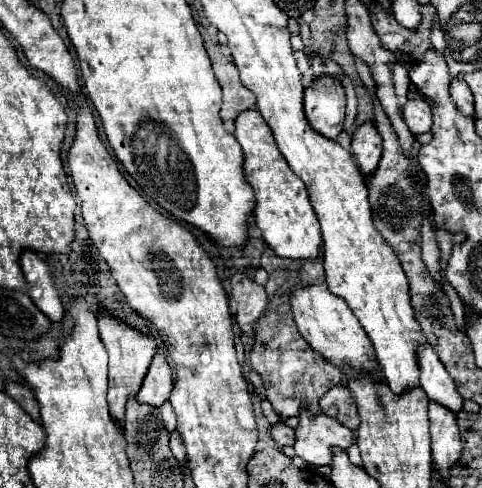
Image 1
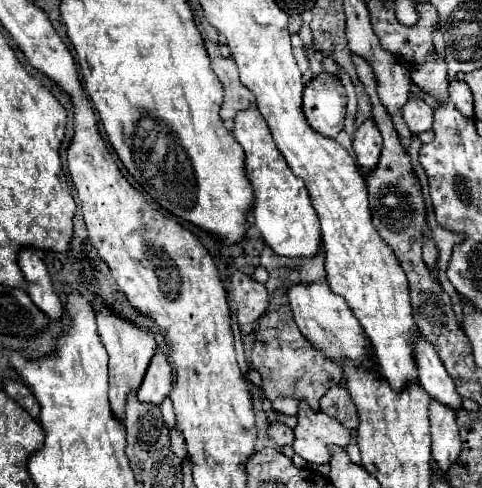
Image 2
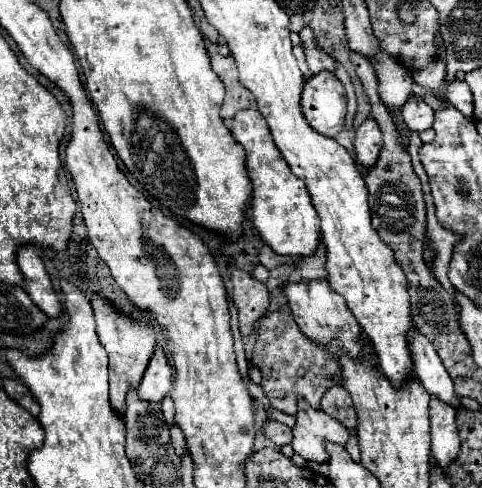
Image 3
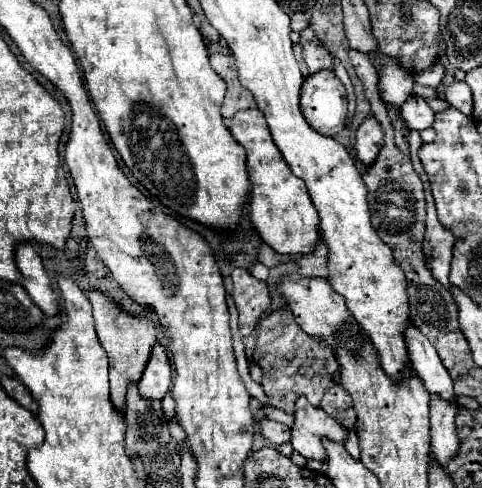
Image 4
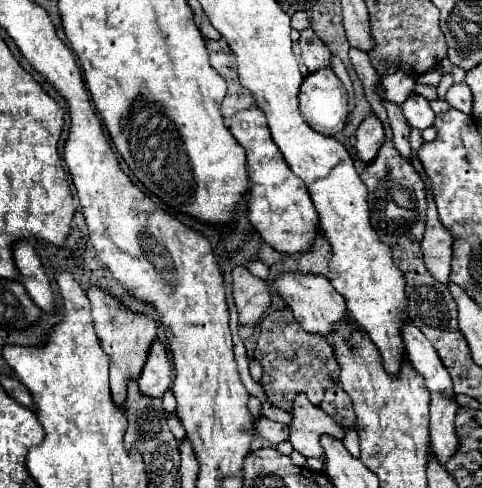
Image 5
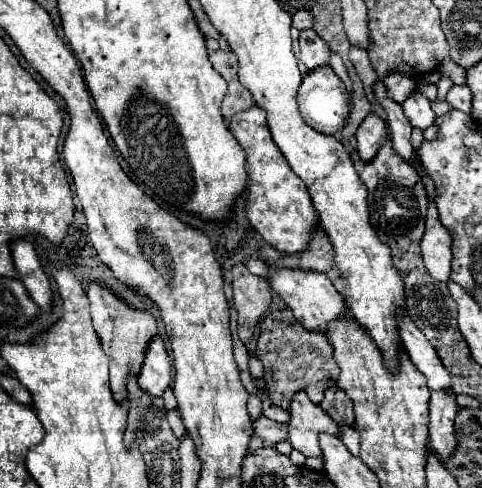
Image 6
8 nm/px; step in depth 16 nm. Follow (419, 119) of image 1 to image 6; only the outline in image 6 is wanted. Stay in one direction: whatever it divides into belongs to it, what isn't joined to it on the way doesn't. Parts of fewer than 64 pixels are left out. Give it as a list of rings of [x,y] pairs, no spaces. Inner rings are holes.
[[[414,92],[412,96],[408,96],[408,100],[404,100],[402,104],[404,114],[408,116],[408,122],[412,124],[412,128],[428,128],[434,124],[436,114],[430,108],[430,100],[424,98],[420,92]]]

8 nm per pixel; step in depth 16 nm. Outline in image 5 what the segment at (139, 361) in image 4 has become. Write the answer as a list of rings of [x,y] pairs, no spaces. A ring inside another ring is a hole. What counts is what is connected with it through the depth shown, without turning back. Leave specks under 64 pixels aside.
[[[100,288],[88,290],[88,300],[92,304],[92,316],[94,316],[94,328],[100,338],[100,344],[104,352],[110,356],[110,392],[116,406],[122,406],[126,400],[126,386],[128,380],[138,380],[144,368],[144,362],[148,358],[148,350],[152,342],[156,340],[156,324],[152,318],[144,314],[134,314],[126,310],[118,300],[114,300],[110,294],[106,294]]]

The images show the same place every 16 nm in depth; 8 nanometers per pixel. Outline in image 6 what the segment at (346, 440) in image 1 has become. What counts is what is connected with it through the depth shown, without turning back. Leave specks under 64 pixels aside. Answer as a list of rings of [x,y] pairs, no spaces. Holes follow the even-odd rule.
[[[296,392],[290,406],[290,424],[288,424],[288,440],[294,450],[304,456],[322,456],[318,434],[340,434],[340,426],[320,410],[320,406],[312,404],[304,392]]]

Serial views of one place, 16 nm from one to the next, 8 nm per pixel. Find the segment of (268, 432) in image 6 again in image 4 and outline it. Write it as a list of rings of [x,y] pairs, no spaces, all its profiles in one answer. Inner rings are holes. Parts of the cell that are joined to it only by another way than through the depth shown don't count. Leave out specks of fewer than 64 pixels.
[[[268,418],[262,422],[262,434],[270,442],[274,442],[276,446],[280,446],[284,442],[290,442],[290,428],[284,426],[284,424],[280,424],[280,422],[268,420]]]

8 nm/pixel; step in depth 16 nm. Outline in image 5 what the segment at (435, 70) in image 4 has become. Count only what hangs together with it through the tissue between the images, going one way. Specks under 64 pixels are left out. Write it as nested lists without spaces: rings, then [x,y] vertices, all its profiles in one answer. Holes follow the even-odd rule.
[[[436,64],[434,68],[430,68],[428,72],[422,72],[420,76],[416,76],[418,84],[426,84],[426,86],[438,86],[438,82],[442,80],[442,64]]]

